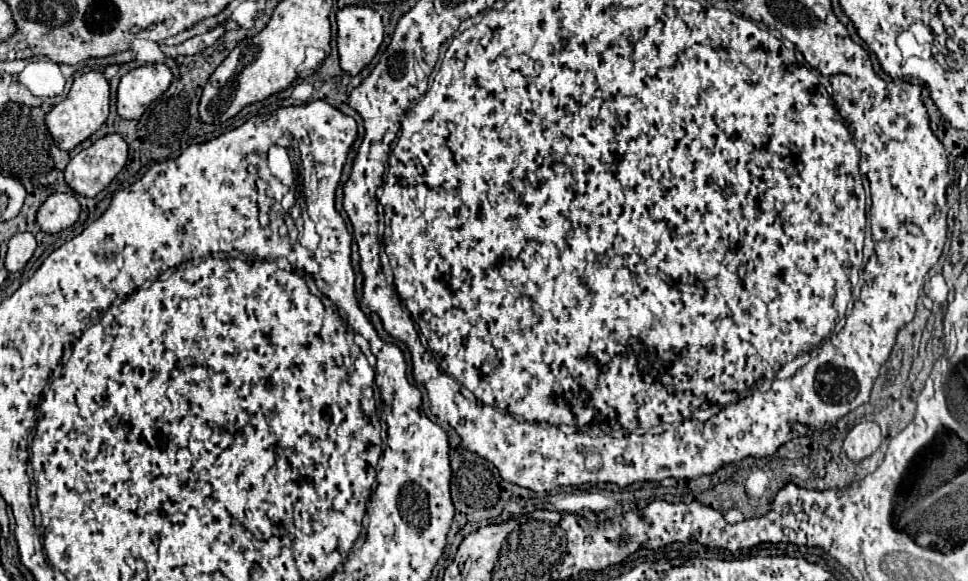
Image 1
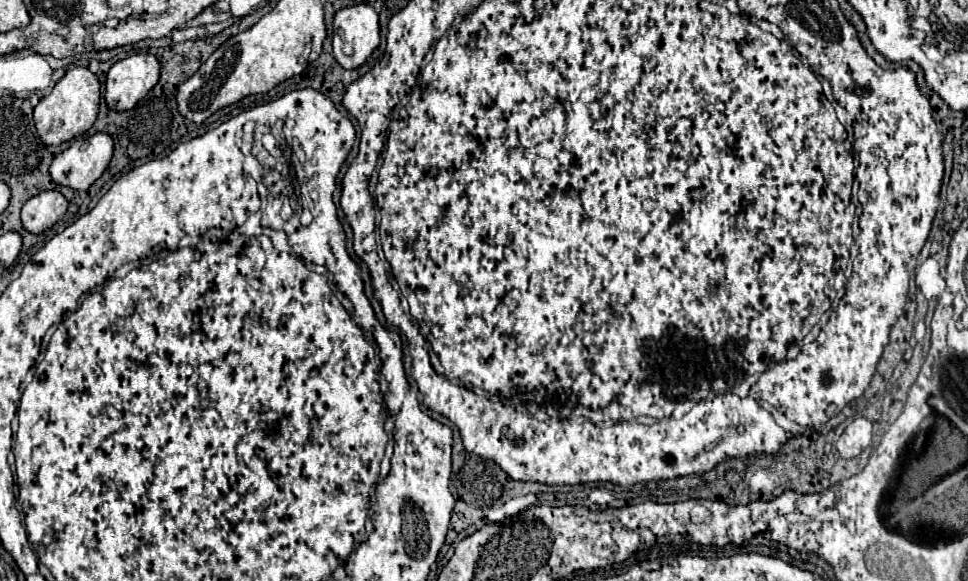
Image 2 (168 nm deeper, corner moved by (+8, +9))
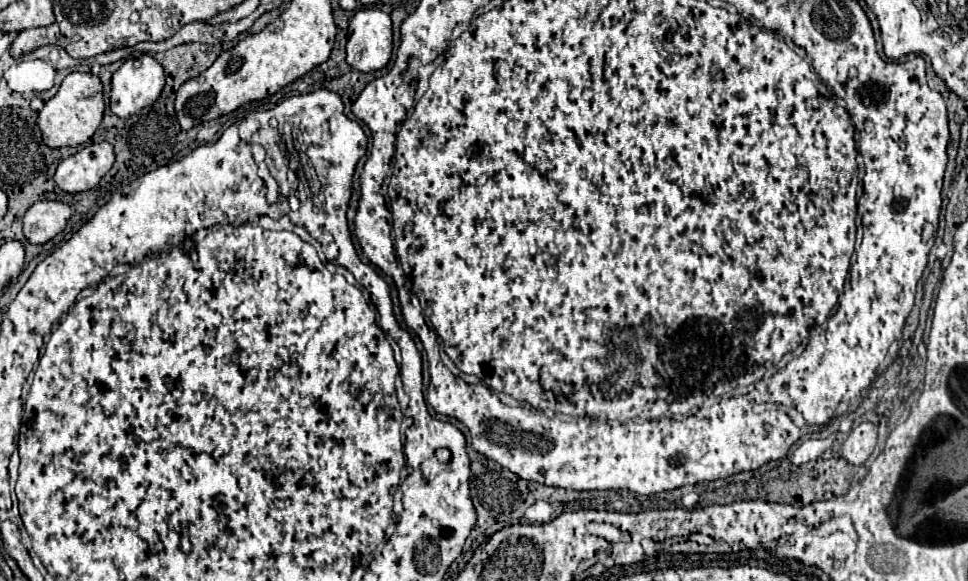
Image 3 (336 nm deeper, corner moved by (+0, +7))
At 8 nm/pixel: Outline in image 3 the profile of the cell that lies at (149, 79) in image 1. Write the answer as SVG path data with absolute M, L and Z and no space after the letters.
M151 57L127 59L111 79L111 111L117 117L131 117L157 101L165 87L163 67Z

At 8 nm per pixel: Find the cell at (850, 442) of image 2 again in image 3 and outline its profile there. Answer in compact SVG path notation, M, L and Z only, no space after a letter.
M861 423L849 433L843 445L843 457L853 465L863 465L873 453L875 443L877 443L877 427L873 423Z

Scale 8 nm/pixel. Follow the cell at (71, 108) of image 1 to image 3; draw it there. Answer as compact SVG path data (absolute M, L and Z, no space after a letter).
M69 73L55 97L45 101L43 109L39 111L37 125L43 133L43 141L49 147L77 147L81 143L87 143L95 129L99 127L105 111L105 99L103 99L103 85L101 79L91 73Z

